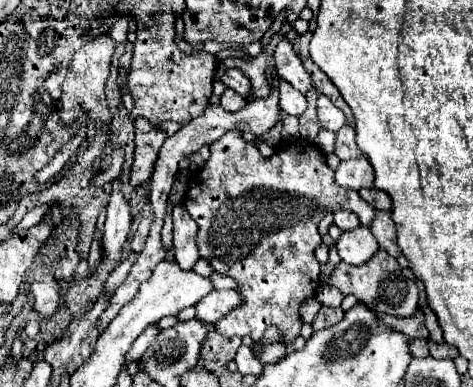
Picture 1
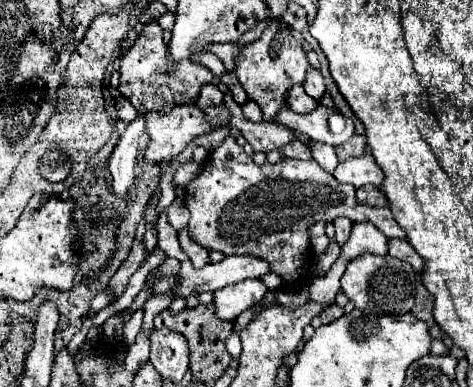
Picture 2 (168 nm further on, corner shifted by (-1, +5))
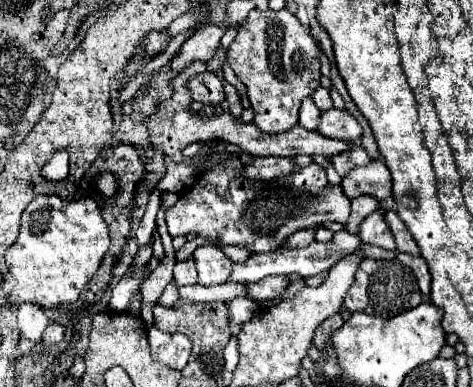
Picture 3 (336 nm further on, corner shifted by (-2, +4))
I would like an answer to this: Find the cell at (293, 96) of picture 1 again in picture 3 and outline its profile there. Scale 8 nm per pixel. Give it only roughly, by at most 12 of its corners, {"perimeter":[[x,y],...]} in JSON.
{"perimeter":[[311,98],[301,102],[299,124],[315,130],[319,124],[319,108]]}

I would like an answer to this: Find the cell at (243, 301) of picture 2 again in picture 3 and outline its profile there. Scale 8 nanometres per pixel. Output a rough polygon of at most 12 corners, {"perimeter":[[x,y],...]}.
{"perimeter":[[267,276],[245,284],[247,298],[279,298],[287,288],[285,276]]}

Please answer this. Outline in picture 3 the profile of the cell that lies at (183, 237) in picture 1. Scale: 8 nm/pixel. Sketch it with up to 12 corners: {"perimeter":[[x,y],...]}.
{"perimeter":[[215,244],[193,254],[197,284],[223,284],[231,260]]}

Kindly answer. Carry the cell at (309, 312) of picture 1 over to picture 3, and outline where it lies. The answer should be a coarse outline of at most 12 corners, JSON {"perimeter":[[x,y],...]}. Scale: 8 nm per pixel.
{"perimeter":[[383,206],[359,228],[361,244],[397,250]]}

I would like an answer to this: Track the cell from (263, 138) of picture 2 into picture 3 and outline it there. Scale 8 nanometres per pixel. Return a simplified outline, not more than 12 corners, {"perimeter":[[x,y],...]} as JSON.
{"perimeter":[[189,76],[149,120],[151,146],[173,162],[193,142],[225,140],[255,156],[335,156],[351,148],[293,126],[253,122],[191,110]]}

